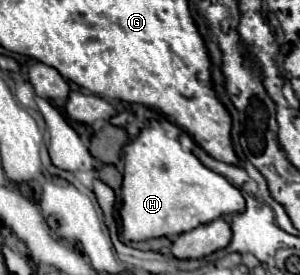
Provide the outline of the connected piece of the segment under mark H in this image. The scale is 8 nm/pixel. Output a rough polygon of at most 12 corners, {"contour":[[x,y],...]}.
{"contour":[[159,125],[123,145],[127,241],[245,211]]}

